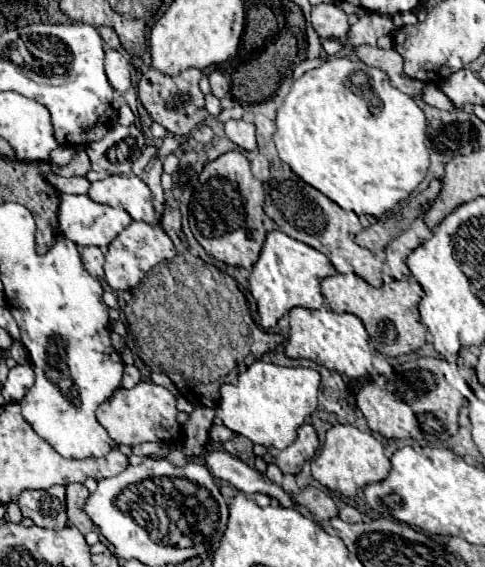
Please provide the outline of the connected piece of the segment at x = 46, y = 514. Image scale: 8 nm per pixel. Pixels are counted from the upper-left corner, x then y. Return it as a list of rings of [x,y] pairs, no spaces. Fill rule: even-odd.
[[[51,486],[47,490],[25,490],[19,496],[19,506],[21,506],[23,516],[31,518],[35,522],[35,526],[61,530],[67,524],[67,516],[65,516],[65,486]]]

